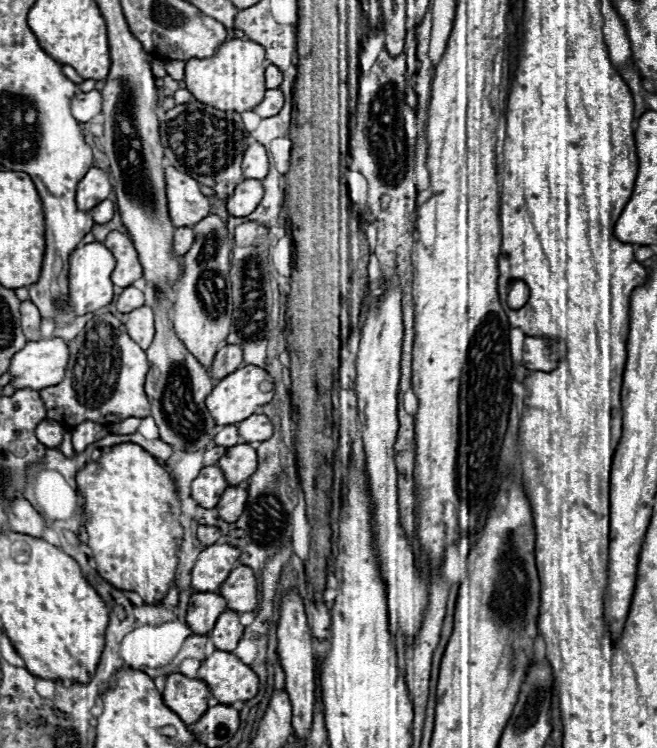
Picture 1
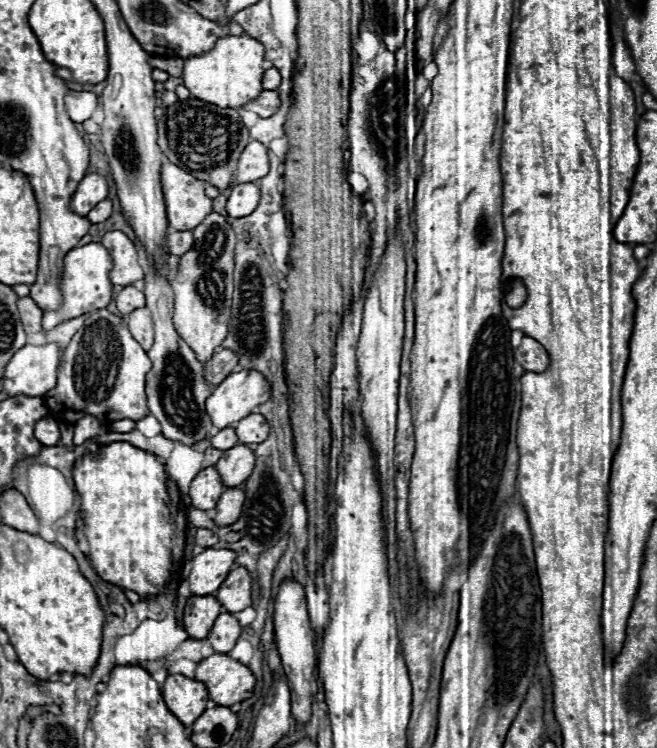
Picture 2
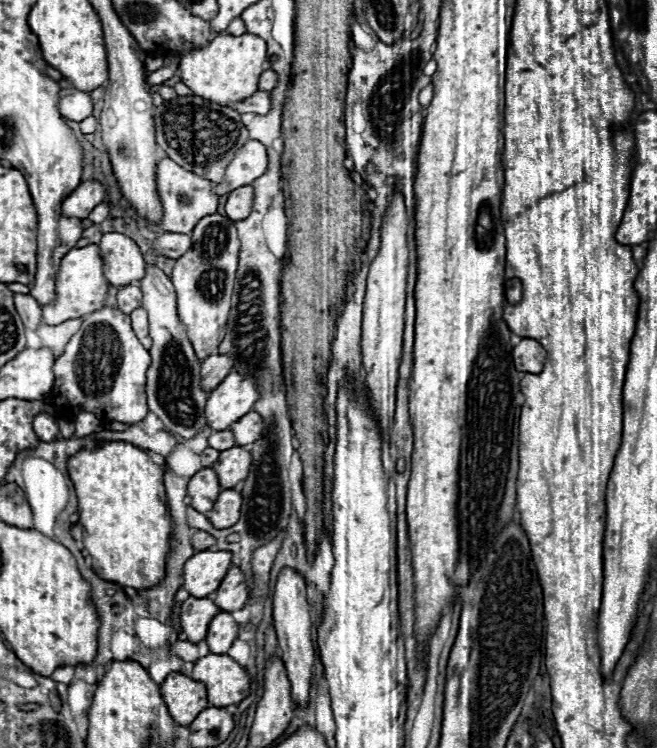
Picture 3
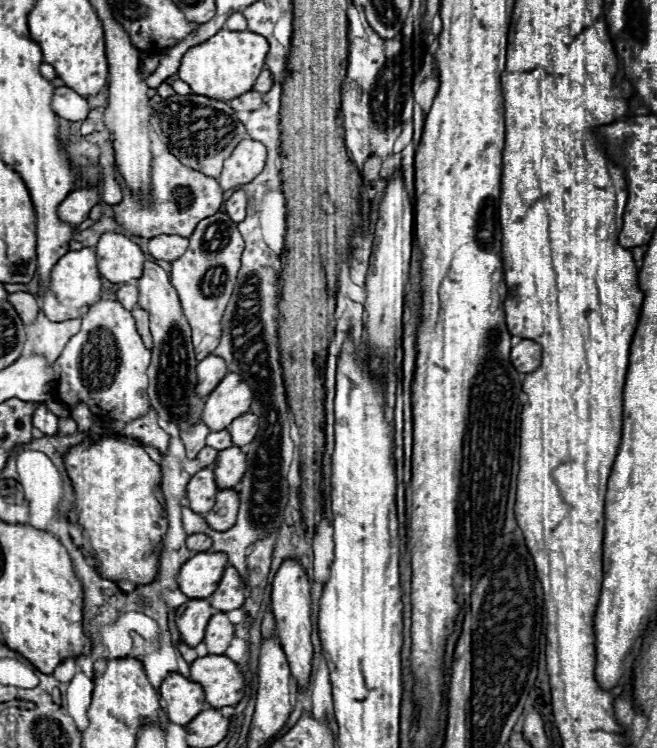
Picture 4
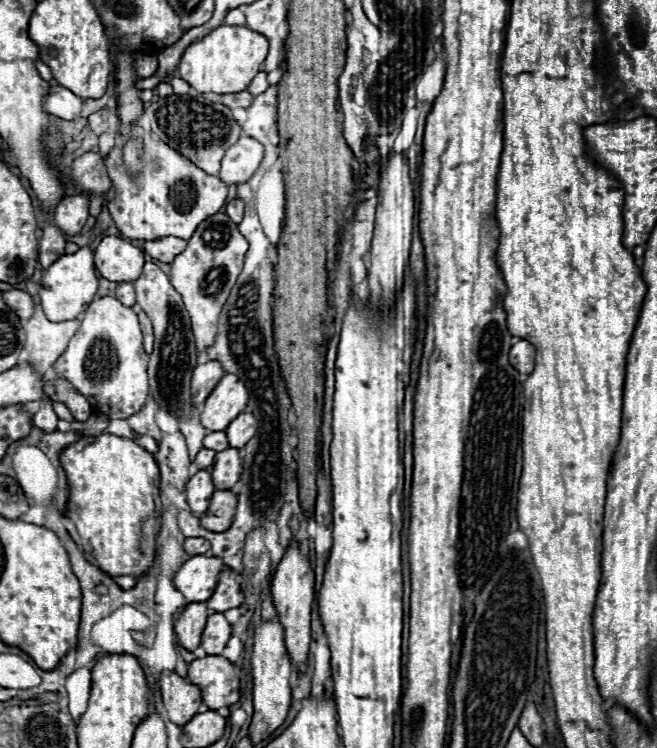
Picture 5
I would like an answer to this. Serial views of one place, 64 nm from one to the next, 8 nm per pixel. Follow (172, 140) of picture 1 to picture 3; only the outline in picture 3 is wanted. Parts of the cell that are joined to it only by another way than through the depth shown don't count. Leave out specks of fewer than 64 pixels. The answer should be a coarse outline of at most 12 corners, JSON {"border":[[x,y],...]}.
{"border":[[202,96],[154,110],[156,142],[220,184],[248,130]]}

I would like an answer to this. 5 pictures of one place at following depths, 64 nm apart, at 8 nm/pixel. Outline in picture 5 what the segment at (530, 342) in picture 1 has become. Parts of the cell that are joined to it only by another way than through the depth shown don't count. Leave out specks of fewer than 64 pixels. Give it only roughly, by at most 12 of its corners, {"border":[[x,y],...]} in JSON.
{"border":[[526,340],[510,350],[510,364],[520,374],[534,370],[536,350]]}

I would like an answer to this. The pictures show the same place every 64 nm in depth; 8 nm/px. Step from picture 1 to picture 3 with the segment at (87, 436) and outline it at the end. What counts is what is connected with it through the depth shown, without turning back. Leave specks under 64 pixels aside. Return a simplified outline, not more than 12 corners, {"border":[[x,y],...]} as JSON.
{"border":[[80,410],[76,414],[76,436],[98,432],[100,420]]}

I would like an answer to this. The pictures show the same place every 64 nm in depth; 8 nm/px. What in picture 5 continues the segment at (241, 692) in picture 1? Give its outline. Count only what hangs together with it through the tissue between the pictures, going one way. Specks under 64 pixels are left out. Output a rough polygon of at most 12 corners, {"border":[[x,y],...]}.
{"border":[[224,656],[190,662],[186,678],[212,710],[240,700],[234,664]]}

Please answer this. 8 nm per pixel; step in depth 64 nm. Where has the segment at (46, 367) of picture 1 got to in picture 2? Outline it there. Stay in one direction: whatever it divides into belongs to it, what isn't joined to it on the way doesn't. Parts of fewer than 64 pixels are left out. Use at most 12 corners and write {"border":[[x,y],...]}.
{"border":[[26,344],[4,368],[2,392],[44,396],[62,352]]}

